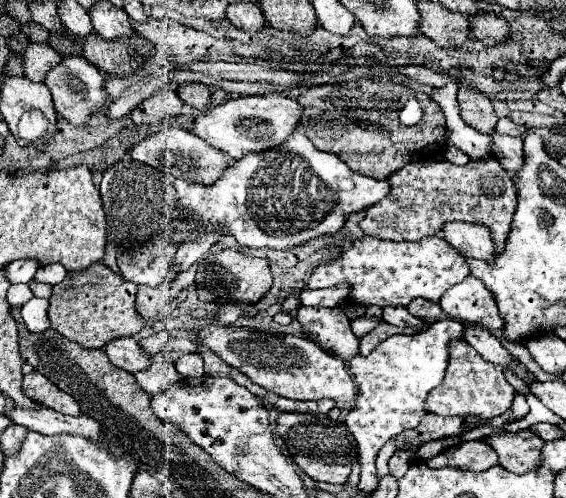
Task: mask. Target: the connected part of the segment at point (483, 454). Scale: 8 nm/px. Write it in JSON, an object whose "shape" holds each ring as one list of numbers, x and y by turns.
{"shape":[[472,440,472,442,462,442,458,446,446,448,442,454,426,460,426,464,432,468,458,466,458,468,482,472,498,464,498,454,490,444,482,440]]}

